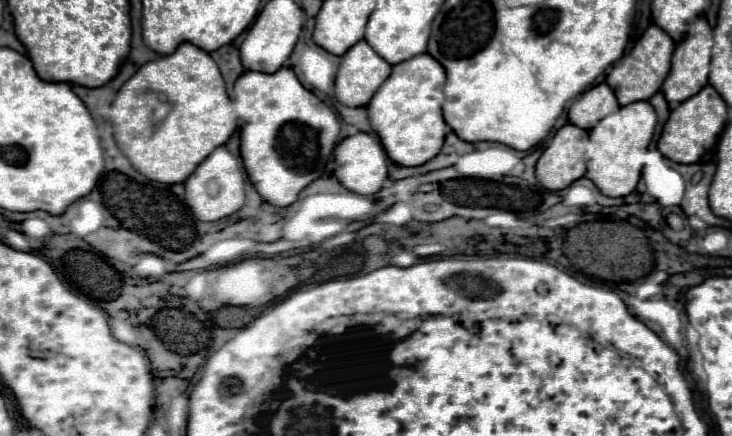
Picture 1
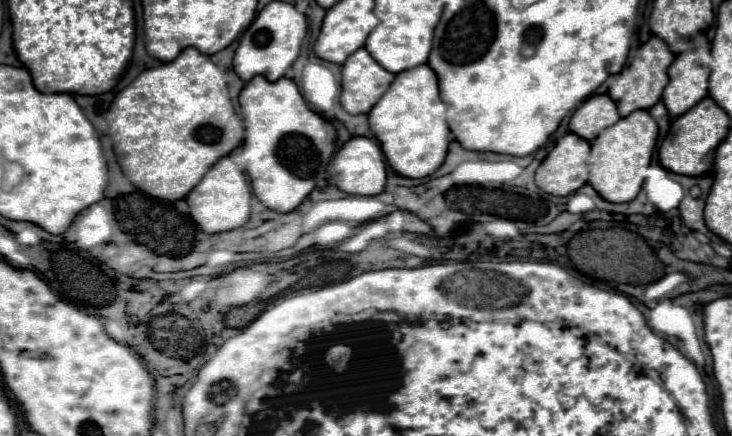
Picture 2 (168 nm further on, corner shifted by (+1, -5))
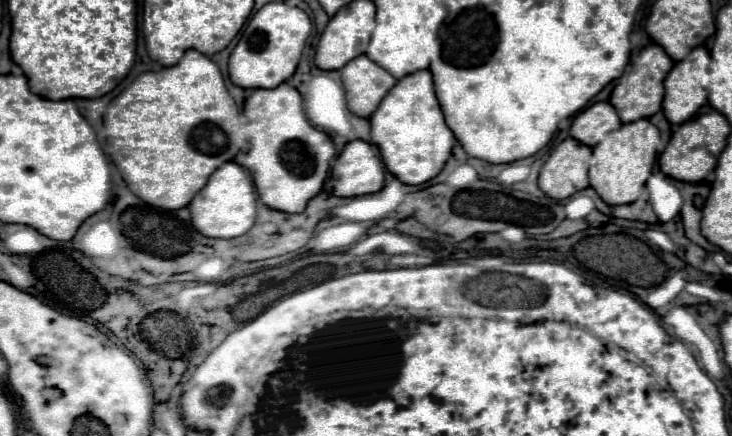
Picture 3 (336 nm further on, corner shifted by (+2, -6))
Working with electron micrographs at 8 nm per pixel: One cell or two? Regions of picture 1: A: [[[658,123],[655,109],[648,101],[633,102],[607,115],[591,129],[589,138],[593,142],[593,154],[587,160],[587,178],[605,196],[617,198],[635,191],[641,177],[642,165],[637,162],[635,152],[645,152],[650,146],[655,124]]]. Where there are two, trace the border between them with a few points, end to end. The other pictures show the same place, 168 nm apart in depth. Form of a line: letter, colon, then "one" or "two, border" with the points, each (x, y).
A: one

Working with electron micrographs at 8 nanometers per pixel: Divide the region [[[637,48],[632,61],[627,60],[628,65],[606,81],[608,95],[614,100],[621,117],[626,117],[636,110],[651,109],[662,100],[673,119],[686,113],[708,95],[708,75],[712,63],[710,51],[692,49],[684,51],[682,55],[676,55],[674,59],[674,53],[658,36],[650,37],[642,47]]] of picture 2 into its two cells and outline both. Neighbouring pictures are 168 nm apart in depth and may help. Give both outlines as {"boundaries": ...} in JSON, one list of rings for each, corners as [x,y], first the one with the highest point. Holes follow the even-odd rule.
{"boundaries":[[[[652,36],[642,45],[637,46],[638,51],[632,57],[632,61],[628,61],[628,65],[622,70],[611,75],[606,85],[608,85],[608,95],[614,100],[619,115],[626,117],[636,110],[651,109],[663,97],[663,92],[668,84],[668,68],[674,61],[674,53],[668,48],[667,43],[658,36]]],[[[692,49],[676,55],[668,68],[669,81],[661,98],[672,119],[683,115],[708,95],[710,63],[710,51]]]]}

